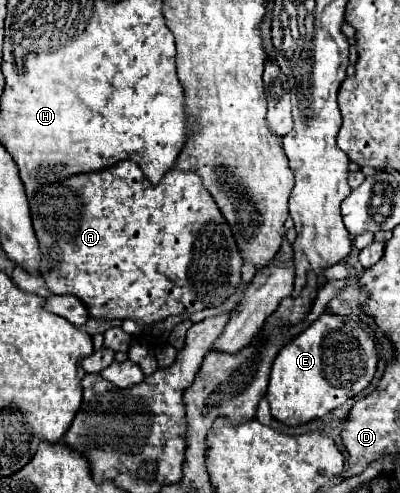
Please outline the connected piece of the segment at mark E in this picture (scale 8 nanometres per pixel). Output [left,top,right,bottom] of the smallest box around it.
[265,313,377,427]

